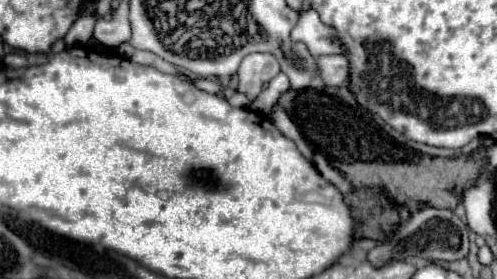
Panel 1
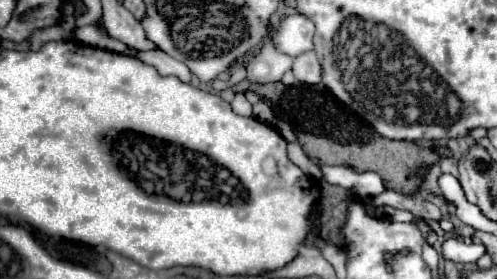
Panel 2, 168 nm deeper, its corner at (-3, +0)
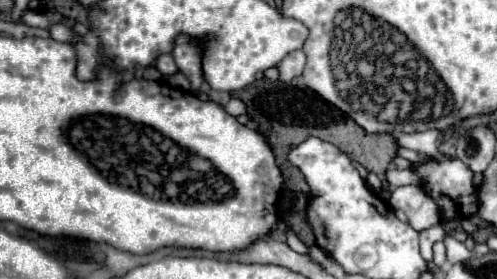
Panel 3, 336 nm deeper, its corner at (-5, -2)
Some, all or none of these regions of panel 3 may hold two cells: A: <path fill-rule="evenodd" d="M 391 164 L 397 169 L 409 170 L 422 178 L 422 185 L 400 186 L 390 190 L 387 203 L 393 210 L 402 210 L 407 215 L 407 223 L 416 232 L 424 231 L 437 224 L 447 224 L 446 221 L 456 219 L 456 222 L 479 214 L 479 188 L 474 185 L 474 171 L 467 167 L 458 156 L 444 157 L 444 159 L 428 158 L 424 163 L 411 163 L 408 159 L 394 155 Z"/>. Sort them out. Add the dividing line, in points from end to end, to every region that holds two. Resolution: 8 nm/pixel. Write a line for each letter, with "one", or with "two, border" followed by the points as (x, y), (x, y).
A: two, border (421, 186), (420, 188), (437, 205), (442, 222)

